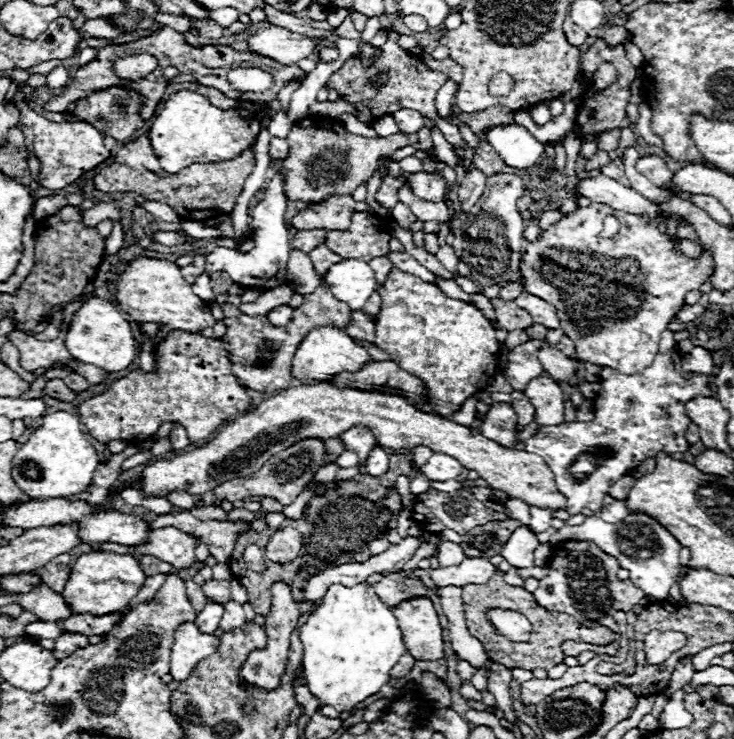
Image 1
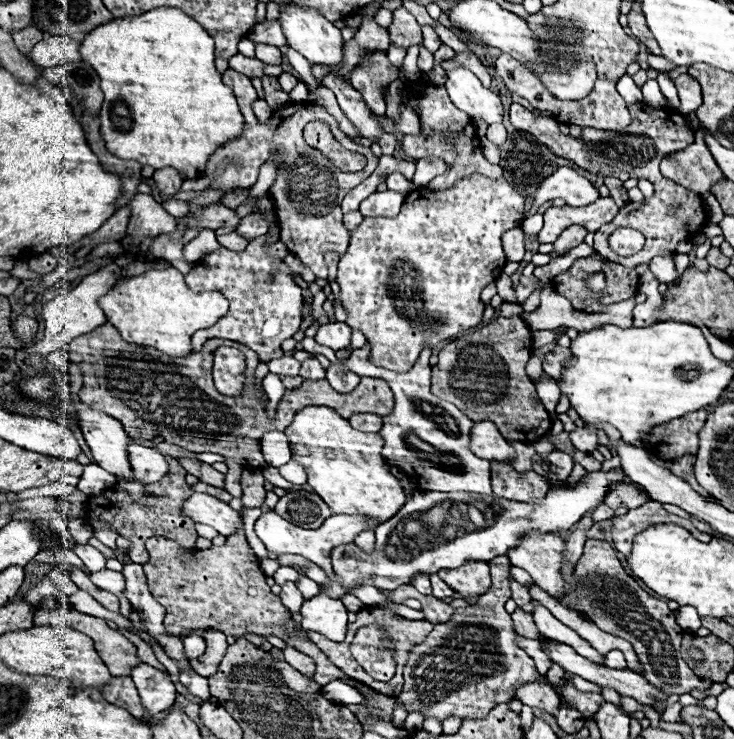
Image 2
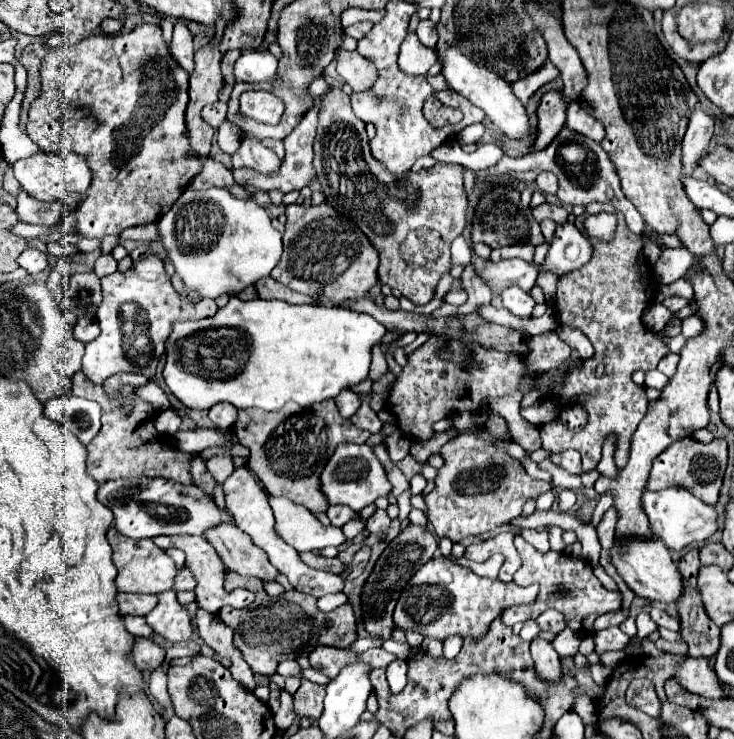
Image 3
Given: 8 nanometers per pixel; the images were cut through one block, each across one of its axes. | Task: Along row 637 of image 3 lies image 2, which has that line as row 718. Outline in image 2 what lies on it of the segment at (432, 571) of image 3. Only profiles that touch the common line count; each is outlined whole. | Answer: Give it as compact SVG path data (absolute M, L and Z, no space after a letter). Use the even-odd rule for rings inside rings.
M498 556L490 560L492 586L478 604L458 608L448 624L434 626L424 644L412 648L404 668L404 686L396 702L408 712L422 712L424 718L444 722L450 716L484 718L498 704L514 698L516 690L540 678L534 660L518 646L510 614L504 610L510 598L510 560Z

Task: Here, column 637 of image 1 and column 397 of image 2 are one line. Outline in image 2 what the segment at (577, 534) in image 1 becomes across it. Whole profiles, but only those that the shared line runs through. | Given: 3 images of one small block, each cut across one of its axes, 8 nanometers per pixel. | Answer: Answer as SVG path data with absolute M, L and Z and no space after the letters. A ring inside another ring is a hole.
M614 468L608 472L588 472L574 488L568 486L552 486L548 496L544 496L544 500L534 500L534 502L516 502L516 500L504 500L504 498L494 498L494 496L476 496L470 492L422 492L416 490L412 494L412 498L400 508L400 512L396 516L392 516L390 520L378 524L376 528L376 552L374 554L366 554L362 552L358 546L348 544L348 546L336 546L332 550L332 566L334 566L334 574L336 578L340 578L346 586L354 586L354 584L372 584L376 588L396 588L400 584L410 584L410 578L418 572L424 574L436 574L442 568L458 568L462 562L466 560L492 560L496 556L504 556L510 548L514 548L520 540L520 536L532 528L540 530L540 532L556 532L556 530L570 530L574 528L574 524L590 510L596 508L598 504L602 504L608 486L622 482L626 478L626 474L622 472L622 468ZM450 506L460 510L462 520L452 518ZM486 508L490 508L494 512L494 516L490 520L486 520L484 512Z

